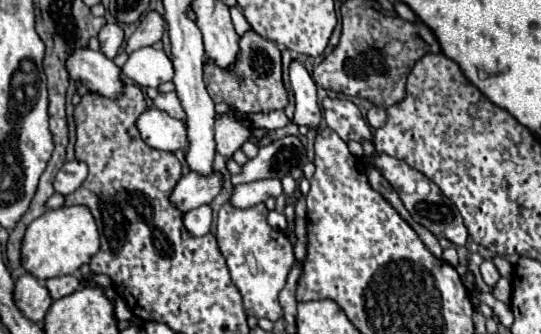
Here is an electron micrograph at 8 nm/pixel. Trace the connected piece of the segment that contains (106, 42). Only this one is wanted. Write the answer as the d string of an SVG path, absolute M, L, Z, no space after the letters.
M106 23L98 33L98 41L100 41L100 51L108 59L114 59L118 49L122 47L122 41L124 41L122 27L118 23Z

